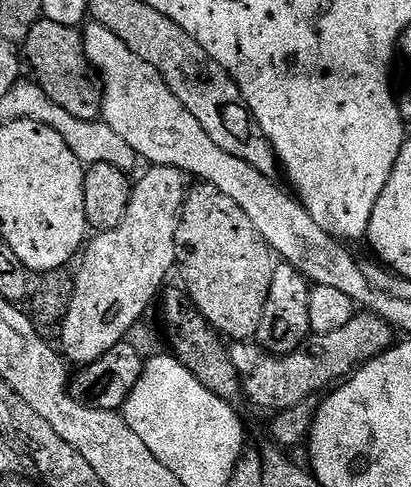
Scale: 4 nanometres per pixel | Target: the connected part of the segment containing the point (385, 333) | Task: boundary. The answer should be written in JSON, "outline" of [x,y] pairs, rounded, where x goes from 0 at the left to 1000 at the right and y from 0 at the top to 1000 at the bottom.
{"outline":[[[869,643],[835,667],[835,676],[783,688],[754,686],[727,719],[698,729],[659,729],[623,702],[577,700],[557,713],[557,731],[586,778],[594,817],[606,817],[625,836],[657,836],[657,846],[681,848],[727,832],[740,819],[779,813],[886,745],[900,745],[910,733],[944,721],[961,704],[956,688],[961,676],[920,647]]]}

